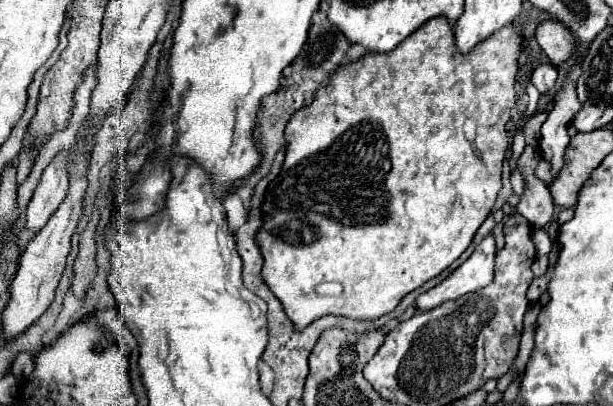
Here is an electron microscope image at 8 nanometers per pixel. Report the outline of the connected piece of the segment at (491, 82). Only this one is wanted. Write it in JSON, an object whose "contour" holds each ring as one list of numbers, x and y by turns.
{"contour":[[436,16,434,20,422,24,414,36,398,44,394,52,364,54,356,62,340,66,330,76,330,82,316,92,314,102,294,112,286,126,288,150,282,174,272,180,266,194,264,226,258,232,258,244,264,256,262,276,278,300,282,300,286,314,298,330,306,328,310,322,324,314,342,314,356,320,374,320,382,314,388,314,408,292,420,288,424,282,444,272,470,246,476,230,490,214,500,190,502,162,506,156,506,124,512,118,512,106,516,104,514,86,520,70,520,54,522,38,520,32,516,32,516,26,510,24,478,44,474,52,462,56,454,44,452,24,448,24,442,16]]}

